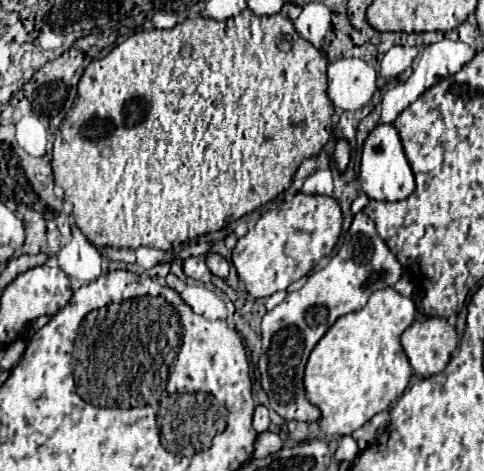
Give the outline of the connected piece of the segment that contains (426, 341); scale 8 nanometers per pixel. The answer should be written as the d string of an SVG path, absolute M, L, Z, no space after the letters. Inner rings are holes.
M440 316L414 320L414 324L402 332L402 348L420 378L442 372L456 344L454 326Z

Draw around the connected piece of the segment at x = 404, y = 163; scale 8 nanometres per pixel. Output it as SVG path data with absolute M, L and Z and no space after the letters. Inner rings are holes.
M378 124L366 138L362 150L362 166L360 166L360 184L368 198L374 200L404 200L414 192L414 174L410 162L406 160L400 136L392 124Z

